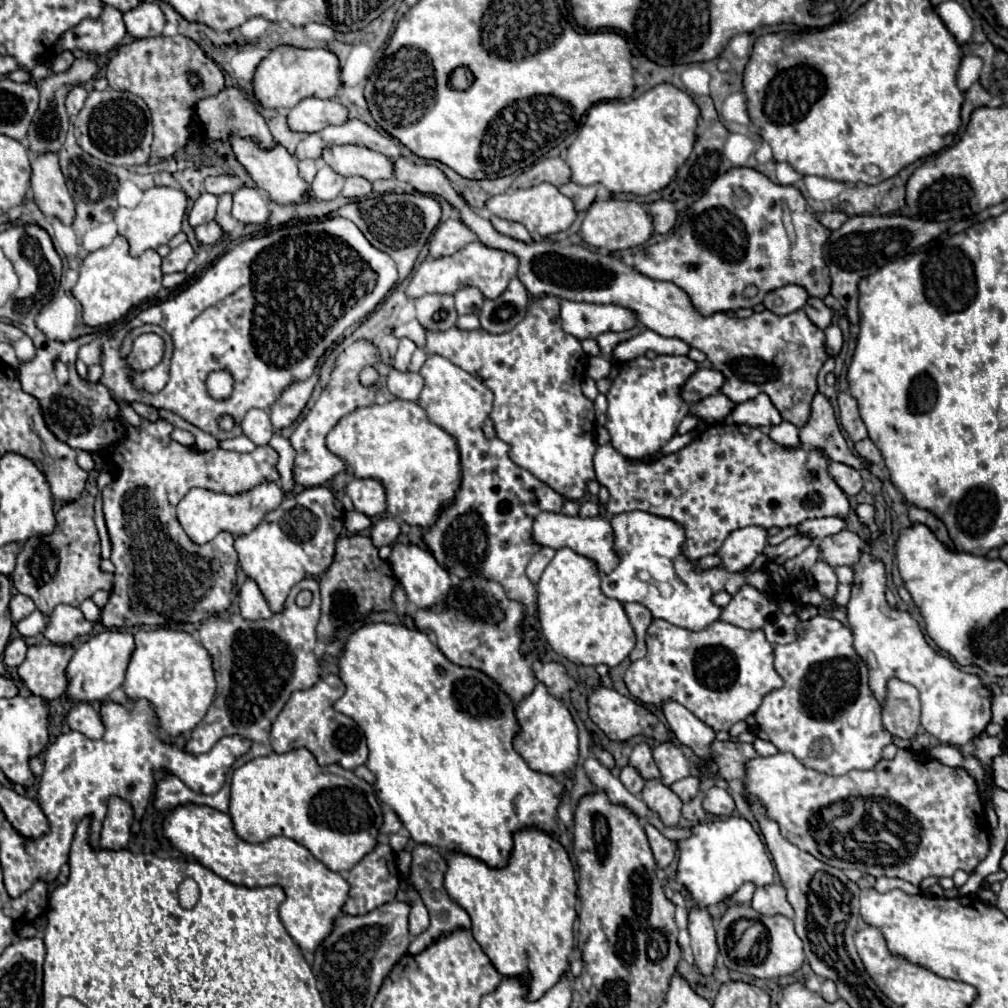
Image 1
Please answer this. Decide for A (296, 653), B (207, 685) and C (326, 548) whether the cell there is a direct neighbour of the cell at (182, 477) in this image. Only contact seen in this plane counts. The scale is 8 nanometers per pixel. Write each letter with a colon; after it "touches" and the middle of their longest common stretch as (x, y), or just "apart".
A: touches (213, 617)
B: touches (155, 628)
C: touches (237, 555)

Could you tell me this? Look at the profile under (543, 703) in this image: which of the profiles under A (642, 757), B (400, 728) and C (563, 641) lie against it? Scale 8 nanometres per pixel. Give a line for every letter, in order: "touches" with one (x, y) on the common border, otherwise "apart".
A: apart
B: touches (521, 755)
C: apart

